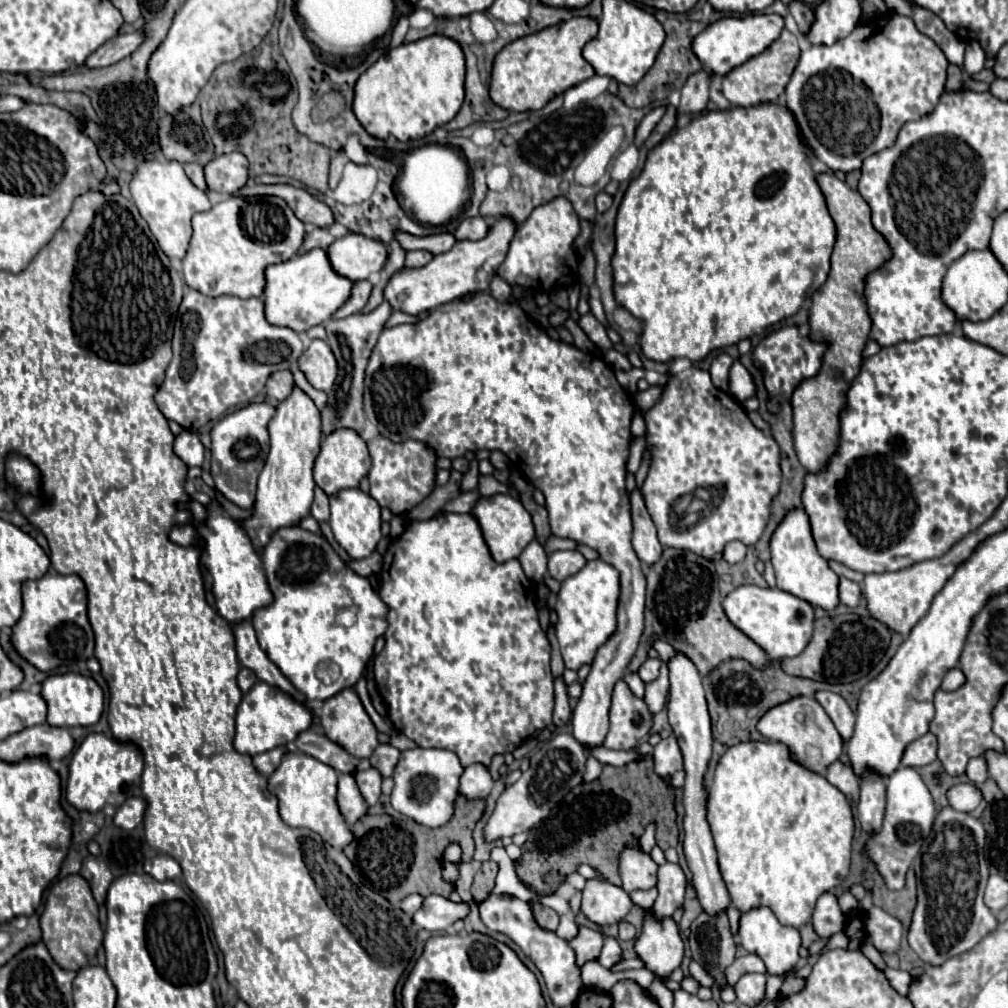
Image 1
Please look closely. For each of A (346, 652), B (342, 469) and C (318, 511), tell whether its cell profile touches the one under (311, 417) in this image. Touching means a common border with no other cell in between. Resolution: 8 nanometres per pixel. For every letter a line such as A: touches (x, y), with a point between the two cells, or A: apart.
A: touches (274, 532)
B: touches (314, 462)
C: touches (311, 501)

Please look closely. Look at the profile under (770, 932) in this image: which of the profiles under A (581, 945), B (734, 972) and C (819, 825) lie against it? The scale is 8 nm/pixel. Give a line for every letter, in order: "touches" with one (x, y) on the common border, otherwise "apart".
A: apart
B: touches (759, 958)
C: touches (774, 915)

